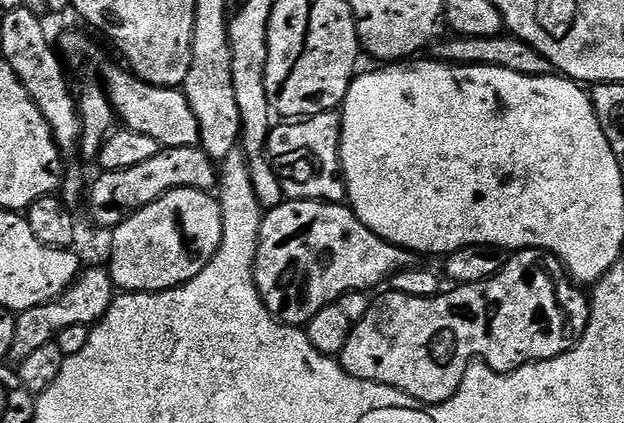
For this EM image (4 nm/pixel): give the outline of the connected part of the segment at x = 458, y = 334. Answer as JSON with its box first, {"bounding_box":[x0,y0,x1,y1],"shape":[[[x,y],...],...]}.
{"bounding_box":[339,249,590,405],"shape":[[[526,249],[510,254],[506,258],[505,263],[501,267],[501,272],[492,275],[487,281],[479,281],[472,283],[466,287],[457,285],[452,289],[446,290],[444,293],[438,293],[431,299],[423,297],[407,297],[403,293],[389,289],[386,295],[381,295],[378,299],[374,298],[369,305],[367,317],[363,317],[363,321],[353,324],[353,332],[347,341],[347,345],[341,350],[339,362],[341,367],[347,373],[351,373],[351,377],[359,377],[363,381],[371,381],[372,383],[382,383],[388,387],[394,387],[396,391],[407,393],[413,399],[417,399],[422,405],[436,405],[445,403],[459,389],[459,385],[463,381],[465,371],[470,363],[480,360],[486,363],[493,371],[502,373],[507,371],[517,371],[521,367],[526,367],[528,363],[538,363],[544,359],[554,359],[563,353],[567,353],[581,339],[581,334],[587,329],[589,324],[589,308],[590,300],[587,298],[580,286],[569,278],[565,266],[556,257],[548,251],[538,251],[536,249]]]}

